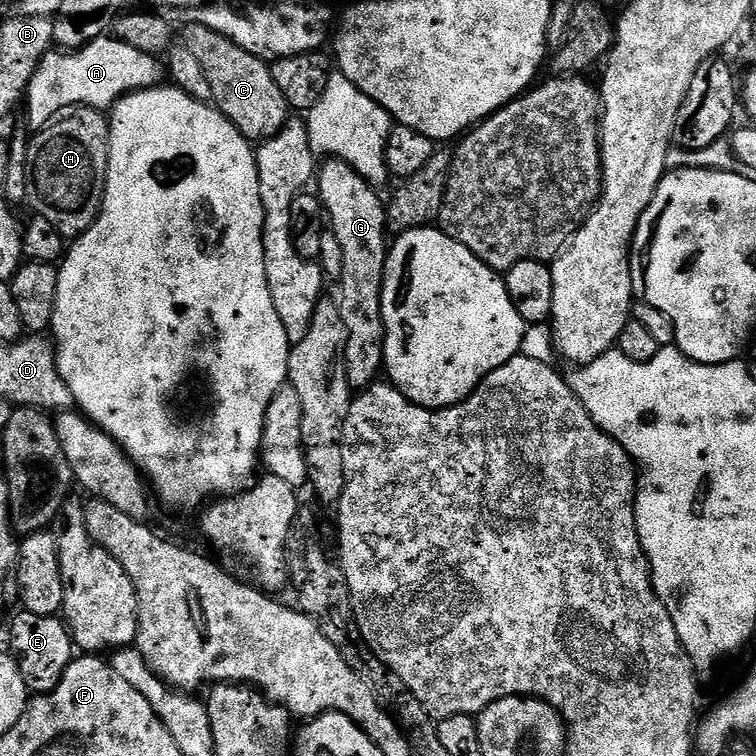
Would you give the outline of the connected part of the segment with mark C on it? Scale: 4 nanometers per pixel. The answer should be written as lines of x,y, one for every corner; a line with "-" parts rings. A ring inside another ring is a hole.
201,24
183,25
183,47
198,58
202,71
210,82
211,103
219,108
238,131
250,142
263,142
279,134
287,126
290,109
282,90
278,90
271,67
261,57
242,50
230,38

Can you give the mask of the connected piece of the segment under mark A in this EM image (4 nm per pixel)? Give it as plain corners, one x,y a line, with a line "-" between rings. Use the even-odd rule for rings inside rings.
108,34
99,36
84,48
50,51
42,58
28,87
26,109
28,108
29,126
27,127
32,130
46,128
53,123
57,114
75,109
77,106
111,109
116,101
123,96
129,96
131,92
157,87
161,83
160,72
162,76
162,64
157,57

